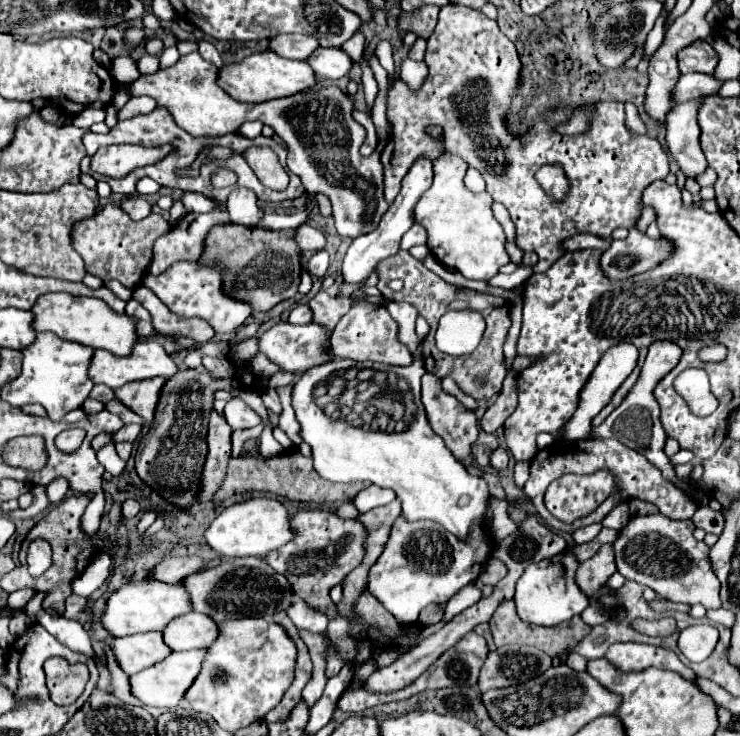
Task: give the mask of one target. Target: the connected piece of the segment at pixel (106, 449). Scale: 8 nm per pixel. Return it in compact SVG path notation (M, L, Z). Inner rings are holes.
M107 444L103 446L99 452L97 452L97 458L99 462L105 466L105 470L113 476L121 474L121 468L125 468L125 462L119 458L117 450L115 450L115 444Z

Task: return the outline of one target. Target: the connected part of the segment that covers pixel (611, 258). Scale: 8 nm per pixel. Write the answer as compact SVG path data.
M637 222L631 226L625 240L613 240L609 250L601 258L601 268L609 278L621 280L655 268L673 254L673 244L663 236L653 240L637 230Z

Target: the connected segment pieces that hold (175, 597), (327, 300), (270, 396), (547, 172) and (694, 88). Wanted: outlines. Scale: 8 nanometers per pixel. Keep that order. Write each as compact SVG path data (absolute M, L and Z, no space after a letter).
M139 580L139 582L127 582L119 590L113 592L113 596L107 602L105 614L103 614L103 626L107 632L111 632L115 638L137 634L137 632L151 632L151 630L163 630L173 618L191 612L191 598L185 590L185 586L179 584L165 584L159 580Z
M319 292L309 304L313 308L313 320L315 322L333 326L333 320L339 320L343 314L347 314L349 308L355 304L355 300L351 296L331 298L327 292Z
M267 388L263 394L261 394L261 398L263 398L263 404L265 404L265 408L269 410L269 412L273 412L273 414L281 414L281 402L279 402L279 396L275 394L275 390L273 388Z
M545 164L535 172L537 182L541 184L541 188L545 190L547 196L551 196L553 200L563 200L567 196L569 190L569 180L563 172L563 168L559 164Z
M681 74L677 86L671 92L673 104L703 96L703 94L717 94L721 88L721 82L715 82L709 74Z

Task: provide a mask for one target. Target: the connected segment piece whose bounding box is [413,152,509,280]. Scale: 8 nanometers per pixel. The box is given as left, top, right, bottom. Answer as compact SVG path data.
M439 154L433 160L433 186L415 204L415 222L427 228L427 246L431 254L445 266L459 270L471 280L491 280L501 266L509 262L505 250L505 232L495 220L491 204L493 198L487 192L473 194L465 188L463 178L467 162L455 154Z

